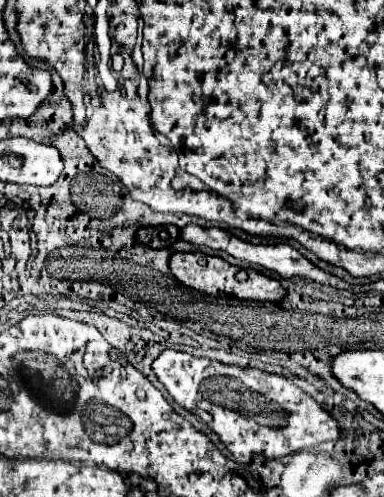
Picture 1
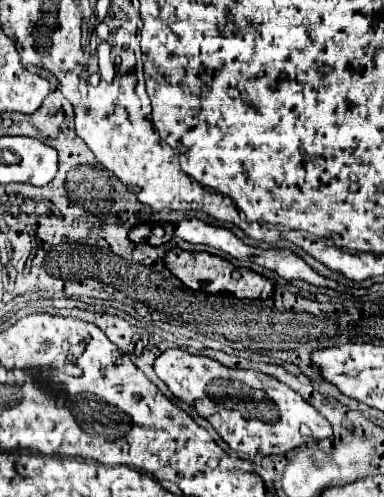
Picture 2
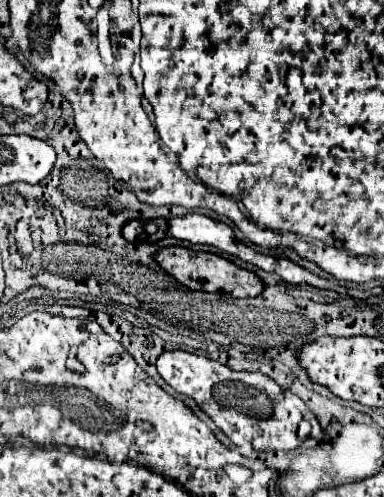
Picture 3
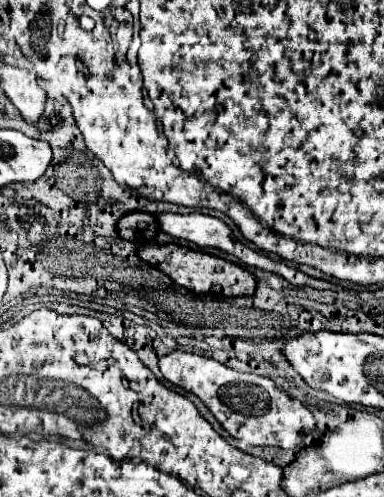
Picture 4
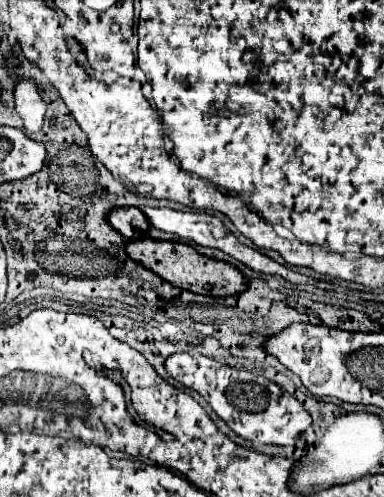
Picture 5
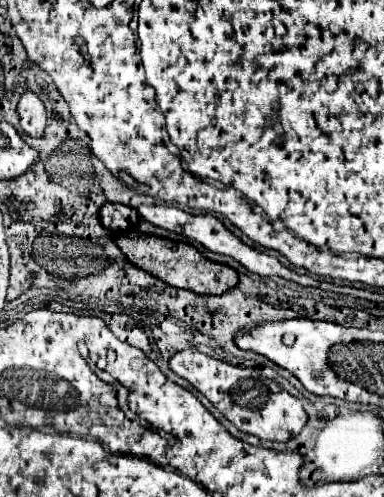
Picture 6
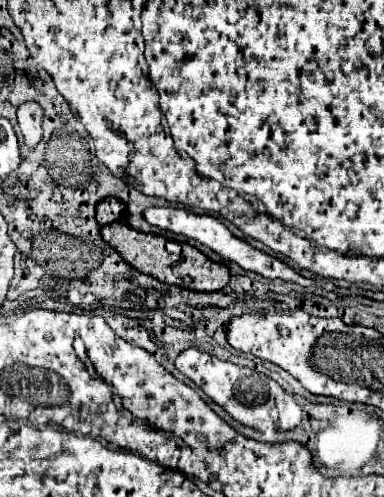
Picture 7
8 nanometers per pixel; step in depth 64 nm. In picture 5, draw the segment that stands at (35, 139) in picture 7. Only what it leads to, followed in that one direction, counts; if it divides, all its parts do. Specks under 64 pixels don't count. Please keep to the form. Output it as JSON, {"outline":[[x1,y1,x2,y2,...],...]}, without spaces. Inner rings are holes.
{"outline":[[24,78,16,82,16,108,18,114,24,122,24,130,28,132,40,132,42,124,44,124,44,112,46,112,46,104,38,94,38,86,34,80]]}

